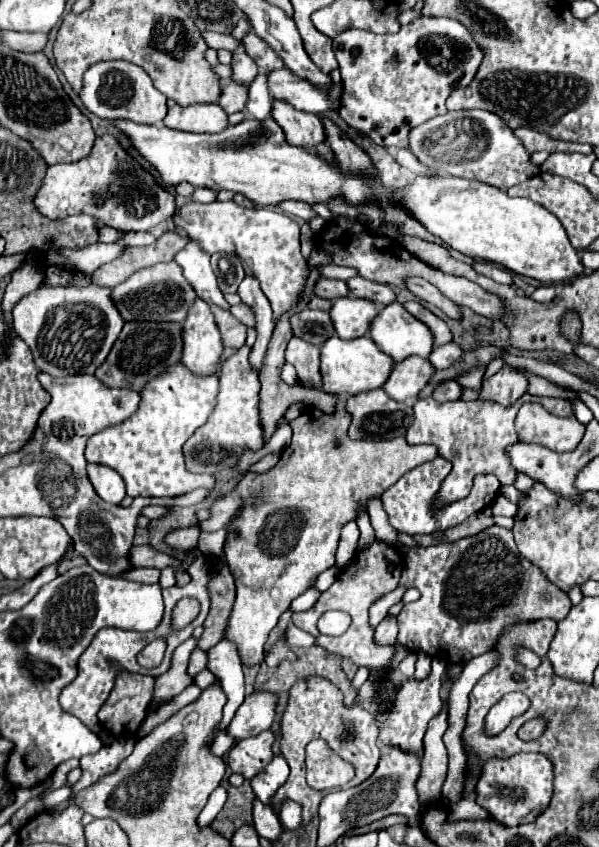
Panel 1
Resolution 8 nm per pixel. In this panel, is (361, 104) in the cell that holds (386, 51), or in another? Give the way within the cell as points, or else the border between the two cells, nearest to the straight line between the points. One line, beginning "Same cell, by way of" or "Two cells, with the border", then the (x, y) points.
Same cell, by way of (366, 77)

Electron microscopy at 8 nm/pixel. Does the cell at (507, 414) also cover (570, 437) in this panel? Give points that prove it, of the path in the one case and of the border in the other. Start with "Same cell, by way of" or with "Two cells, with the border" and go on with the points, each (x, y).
Two cells, with the border (521, 441), (515, 421), (523, 404), (540, 403), (548, 412), (556, 416), (575, 416)

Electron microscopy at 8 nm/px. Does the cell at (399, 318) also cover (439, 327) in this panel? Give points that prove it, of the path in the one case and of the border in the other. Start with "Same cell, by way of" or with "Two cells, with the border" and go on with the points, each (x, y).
Two cells, with the border (404, 305), (404, 308), (406, 308), (406, 310), (410, 312), (412, 316), (415, 316), (418, 320), (421, 320), (433, 332), (435, 338), (435, 347)

